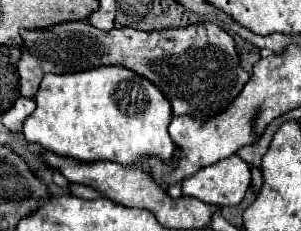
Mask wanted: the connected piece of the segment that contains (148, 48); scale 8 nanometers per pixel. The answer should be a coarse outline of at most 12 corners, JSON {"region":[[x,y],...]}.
{"region":[[212,22],[24,30],[20,94],[46,72],[122,64],[174,116],[222,112],[250,74]]}

